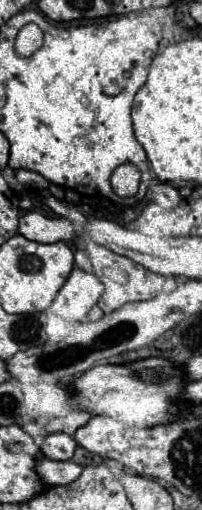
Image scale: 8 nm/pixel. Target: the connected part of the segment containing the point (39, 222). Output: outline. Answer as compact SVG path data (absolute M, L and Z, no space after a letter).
M29 211L19 219L19 233L37 243L57 243L75 239L77 227L69 219L49 219Z

